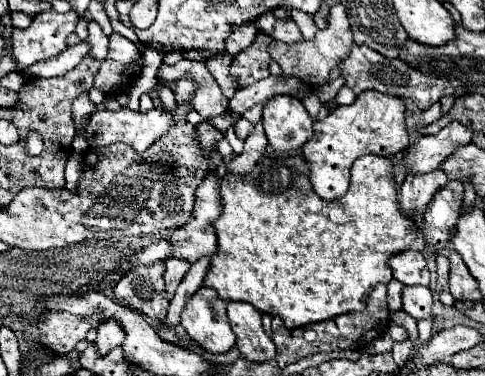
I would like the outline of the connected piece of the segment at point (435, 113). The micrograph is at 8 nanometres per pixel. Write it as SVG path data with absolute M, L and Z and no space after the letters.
M434 103L426 113L422 113L422 125L428 125L428 123L438 121L442 115L444 115L444 111L442 111L440 103Z

